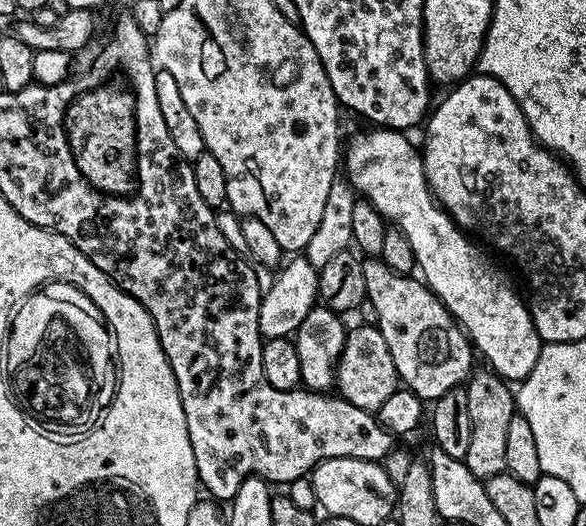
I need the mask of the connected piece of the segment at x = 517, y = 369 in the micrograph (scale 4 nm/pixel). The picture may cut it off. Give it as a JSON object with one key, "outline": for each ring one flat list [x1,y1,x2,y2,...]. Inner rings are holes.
{"outline":[[393,129,366,130,370,131,356,136,350,151,344,155,344,175,350,186,365,202,379,211,387,224,401,231,408,245,412,245,414,261,421,278,434,292,434,296,450,310,450,314,466,332,475,352,490,362,487,363,489,370,507,381,525,379,526,374,536,365,543,344,542,338,536,333,527,300,523,296,521,299,514,292,513,285,486,260,481,246,478,248,470,244,471,236,451,219,435,199,426,180,419,148,414,148,403,132]]}

